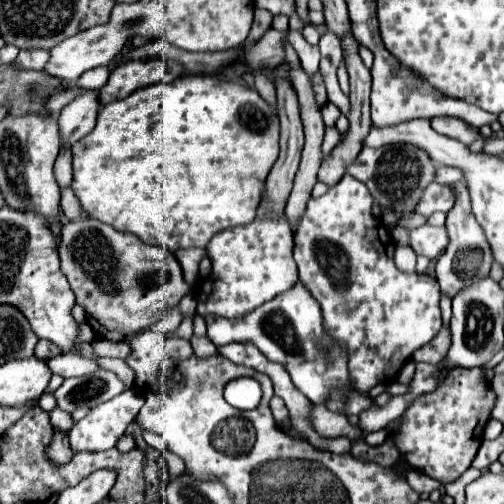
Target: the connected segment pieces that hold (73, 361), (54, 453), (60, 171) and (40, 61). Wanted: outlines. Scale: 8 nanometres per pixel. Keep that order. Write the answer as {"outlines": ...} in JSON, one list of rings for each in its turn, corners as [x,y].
{"outlines":[[[[58,354],[48,360],[48,368],[52,372],[60,372],[62,378],[72,378],[72,376],[86,376],[94,374],[100,370],[100,364],[94,358],[82,358],[74,354]]],[[[54,434],[52,446],[48,448],[48,458],[52,458],[54,462],[68,462],[70,456],[72,456],[72,450],[70,450],[70,444],[68,444],[68,436]]],[[[60,148],[60,156],[56,158],[56,164],[54,164],[54,176],[58,180],[60,186],[70,186],[70,180],[72,180],[72,154],[68,148]]],[[[20,50],[16,64],[20,64],[20,68],[42,70],[48,60],[50,60],[50,52],[46,50]]]]}

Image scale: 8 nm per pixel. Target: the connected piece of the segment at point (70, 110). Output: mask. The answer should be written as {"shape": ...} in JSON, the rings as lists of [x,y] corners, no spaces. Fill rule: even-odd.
{"shape":[[[82,90],[68,106],[60,112],[60,138],[64,146],[72,146],[76,140],[86,136],[94,124],[100,110],[100,94],[94,90]]]}

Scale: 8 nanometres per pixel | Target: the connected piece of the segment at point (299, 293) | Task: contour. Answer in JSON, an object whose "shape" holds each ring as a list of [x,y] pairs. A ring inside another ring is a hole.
{"shape":[[[300,282],[288,290],[286,294],[278,294],[270,302],[264,302],[244,318],[204,318],[208,326],[208,338],[216,346],[224,346],[230,342],[250,342],[254,344],[266,358],[272,362],[282,364],[294,386],[312,402],[312,404],[324,404],[332,398],[334,392],[346,394],[344,400],[344,414],[362,414],[370,406],[374,406],[374,400],[370,398],[368,392],[360,392],[352,388],[350,374],[348,374],[348,350],[344,344],[338,344],[336,340],[328,340],[324,332],[324,320],[322,320],[322,310],[318,302],[308,296],[308,290],[300,286]]]}

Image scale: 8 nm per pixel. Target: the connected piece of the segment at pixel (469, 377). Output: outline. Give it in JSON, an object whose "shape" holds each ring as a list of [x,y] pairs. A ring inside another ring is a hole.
{"shape":[[[454,368],[442,386],[418,396],[406,410],[400,430],[394,432],[394,440],[402,458],[412,468],[442,482],[454,482],[470,468],[492,410],[492,388],[480,384],[480,372],[480,368]]]}

